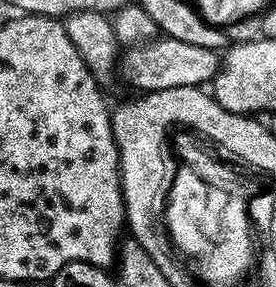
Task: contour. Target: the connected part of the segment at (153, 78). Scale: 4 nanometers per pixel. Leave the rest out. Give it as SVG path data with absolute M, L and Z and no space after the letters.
M156 37L146 43L128 46L118 60L117 71L120 76L123 74L123 79L129 86L139 90L136 92L146 93L182 87L202 88L214 80L220 66L219 51L201 49L201 45L188 45L185 41Z

